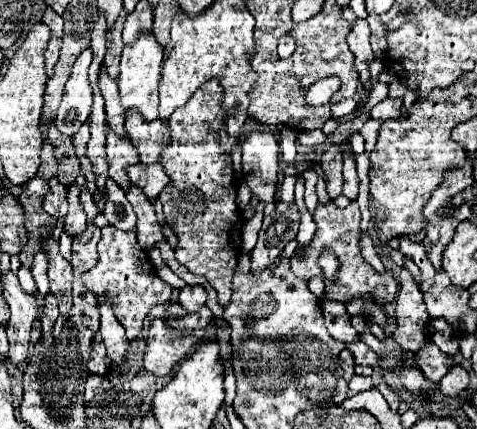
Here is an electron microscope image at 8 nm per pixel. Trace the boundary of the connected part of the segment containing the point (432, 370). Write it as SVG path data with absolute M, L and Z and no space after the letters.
M427 339L423 347L415 353L415 365L427 379L441 381L443 375L453 367L453 361L431 339Z

